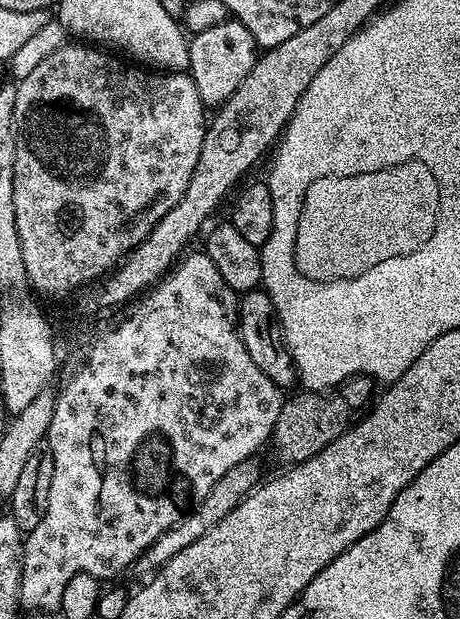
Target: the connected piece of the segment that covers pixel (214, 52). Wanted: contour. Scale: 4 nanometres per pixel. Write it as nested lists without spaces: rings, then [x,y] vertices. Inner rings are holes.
[[[228,18],[219,25],[210,26],[190,37],[187,45],[189,50],[189,75],[197,86],[197,94],[204,106],[218,106],[229,99],[233,90],[245,82],[245,74],[253,70],[257,59],[257,45],[253,34],[245,30],[240,20]]]

